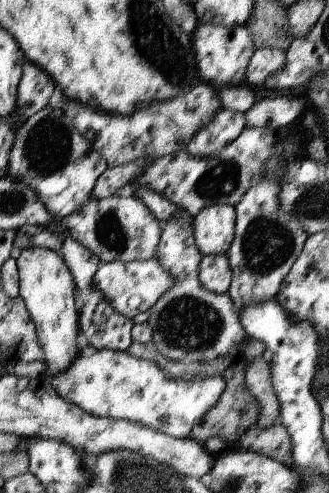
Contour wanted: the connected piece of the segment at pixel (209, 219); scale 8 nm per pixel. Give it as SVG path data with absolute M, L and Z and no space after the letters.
M232 205L204 207L193 218L197 248L204 255L226 254L236 235L236 209Z

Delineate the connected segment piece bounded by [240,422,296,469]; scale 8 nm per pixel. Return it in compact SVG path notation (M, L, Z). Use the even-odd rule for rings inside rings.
M276 422L267 430L259 430L257 424L241 437L240 445L247 450L259 451L261 454L282 464L296 469L291 464L291 443L286 428Z

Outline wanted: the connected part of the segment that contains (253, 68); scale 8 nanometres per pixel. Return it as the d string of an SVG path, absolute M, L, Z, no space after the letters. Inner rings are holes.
M269 47L256 49L245 73L245 82L252 84L265 82L265 79L285 66L286 52Z

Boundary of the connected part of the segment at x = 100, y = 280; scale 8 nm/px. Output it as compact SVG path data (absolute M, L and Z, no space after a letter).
M157 256L144 261L101 263L93 282L95 288L111 302L113 308L130 320L156 306L160 298L175 286L175 278L157 260Z

